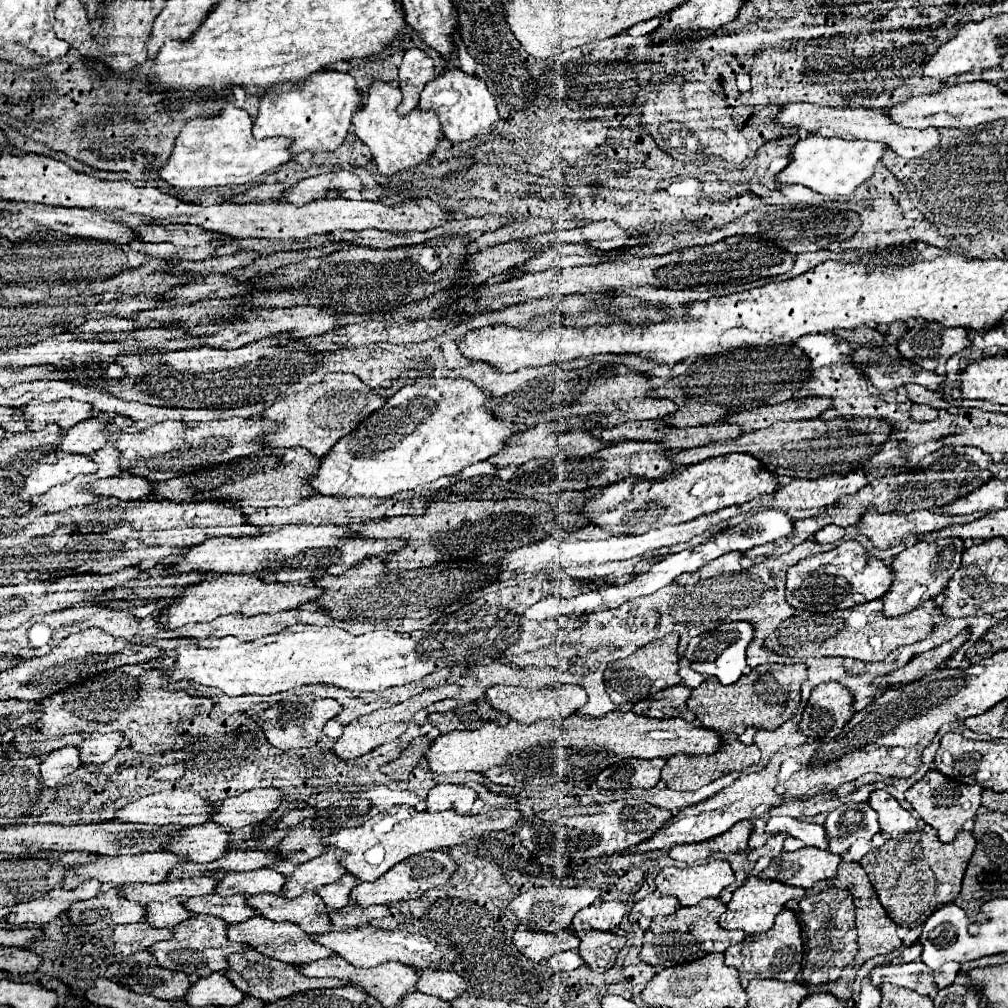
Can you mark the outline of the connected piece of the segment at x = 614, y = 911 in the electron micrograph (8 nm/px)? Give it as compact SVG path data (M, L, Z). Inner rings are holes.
M596 900L588 908L584 908L576 914L576 922L580 922L584 928L610 930L612 926L620 924L624 916L626 916L626 908L622 902L618 902L618 900L612 900L612 902Z

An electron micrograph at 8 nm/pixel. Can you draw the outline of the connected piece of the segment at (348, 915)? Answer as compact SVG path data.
M350 902L348 906L340 908L340 910L332 910L330 912L330 920L334 926L342 926L342 928L354 928L358 924L366 924L374 918L382 918L390 912L390 906L360 906L358 902Z

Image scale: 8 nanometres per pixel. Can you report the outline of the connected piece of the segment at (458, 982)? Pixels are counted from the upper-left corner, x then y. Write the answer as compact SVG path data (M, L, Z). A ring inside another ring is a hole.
M416 970L420 974L420 986L416 986L424 994L438 996L442 1000L456 1000L468 990L468 982L456 972L440 972L440 970Z

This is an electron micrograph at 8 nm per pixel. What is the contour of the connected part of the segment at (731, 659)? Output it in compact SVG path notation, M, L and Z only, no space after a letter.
M724 622L716 630L702 632L694 636L686 648L686 658L692 664L692 670L708 676L716 676L722 684L734 684L748 668L746 650L754 640L754 624L752 622Z

